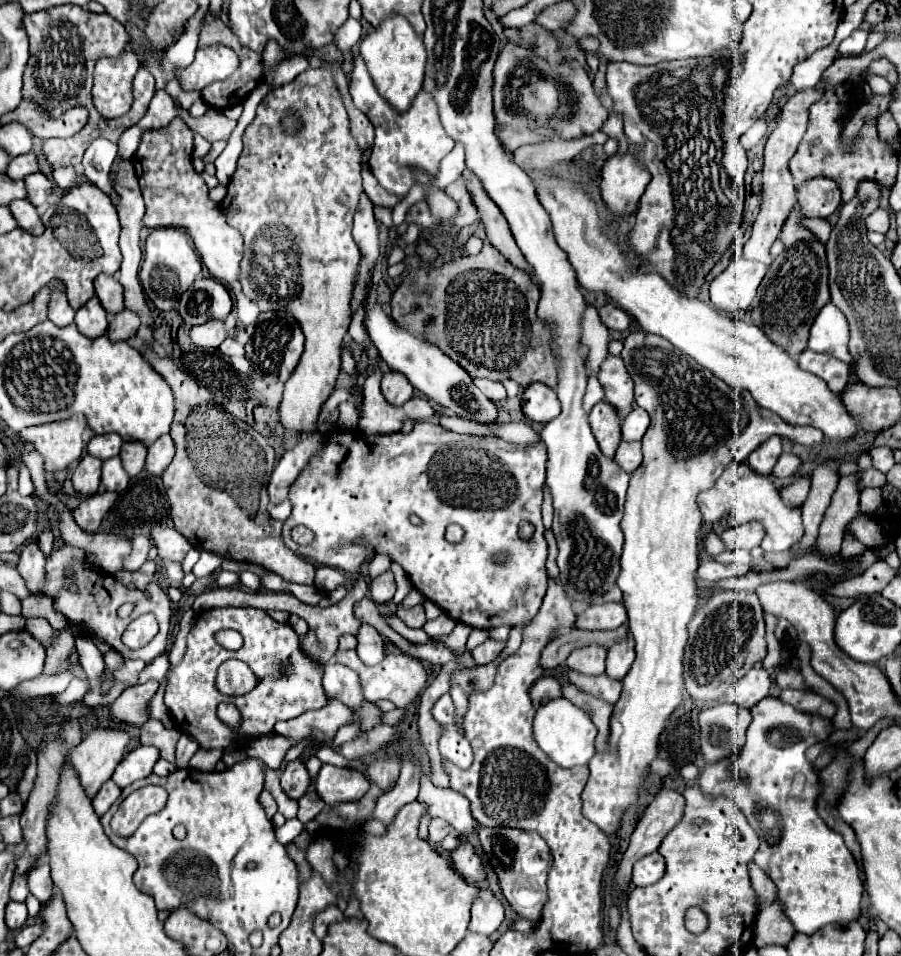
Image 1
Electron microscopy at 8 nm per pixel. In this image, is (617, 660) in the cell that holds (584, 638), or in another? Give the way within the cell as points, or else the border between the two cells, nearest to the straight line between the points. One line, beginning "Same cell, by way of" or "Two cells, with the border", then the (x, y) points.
Two cells, with the border (607, 649), (610, 646), (613, 646), (616, 642), (622, 641), (624, 638), (627, 638), (627, 633), (629, 633)

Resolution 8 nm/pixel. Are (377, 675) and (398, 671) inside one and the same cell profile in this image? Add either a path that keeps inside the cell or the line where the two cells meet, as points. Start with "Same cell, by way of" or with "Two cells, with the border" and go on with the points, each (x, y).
Same cell, by way of (387, 674)

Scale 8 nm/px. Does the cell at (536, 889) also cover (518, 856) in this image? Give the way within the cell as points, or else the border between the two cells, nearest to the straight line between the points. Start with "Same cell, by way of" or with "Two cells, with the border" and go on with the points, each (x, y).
Same cell, by way of (520, 878)

